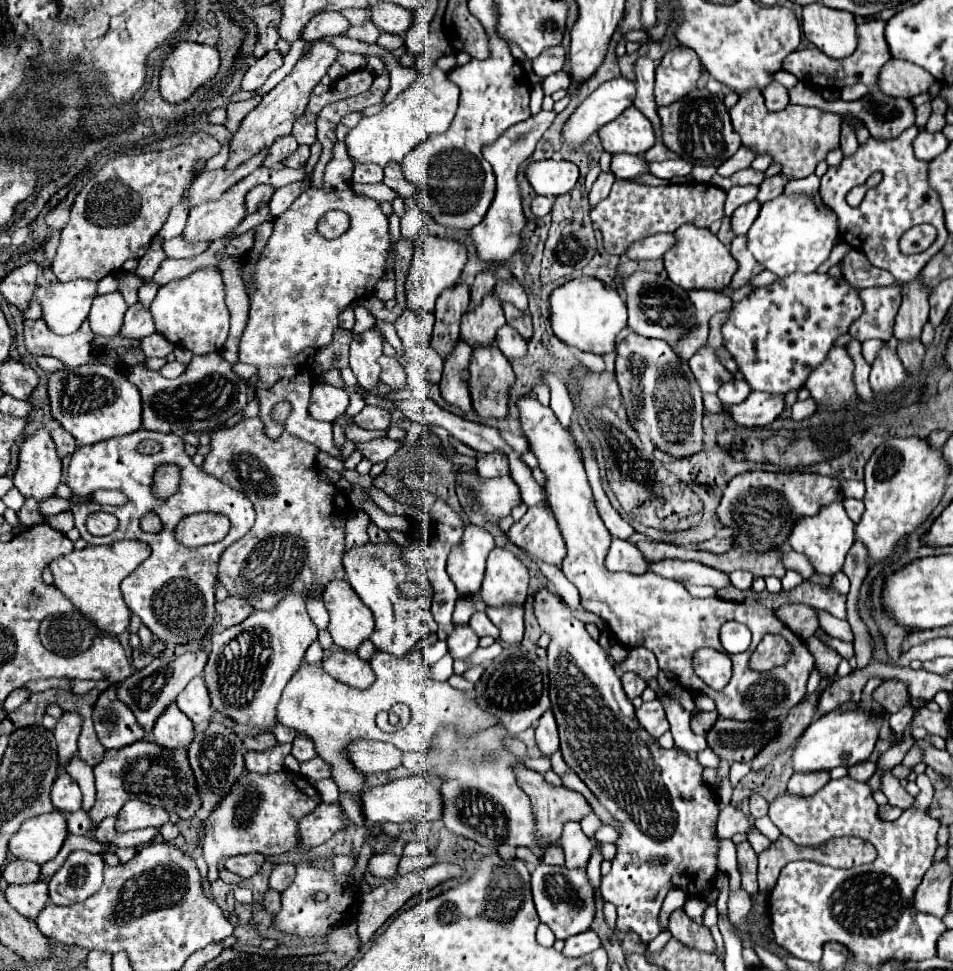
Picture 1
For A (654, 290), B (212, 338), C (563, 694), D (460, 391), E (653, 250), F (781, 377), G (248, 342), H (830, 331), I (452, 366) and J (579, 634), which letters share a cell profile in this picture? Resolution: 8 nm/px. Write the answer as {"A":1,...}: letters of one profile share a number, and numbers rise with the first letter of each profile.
{"A":1,"B":2,"C":3,"D":4,"E":5,"F":6,"G":7,"H":6,"I":4,"J":3}

